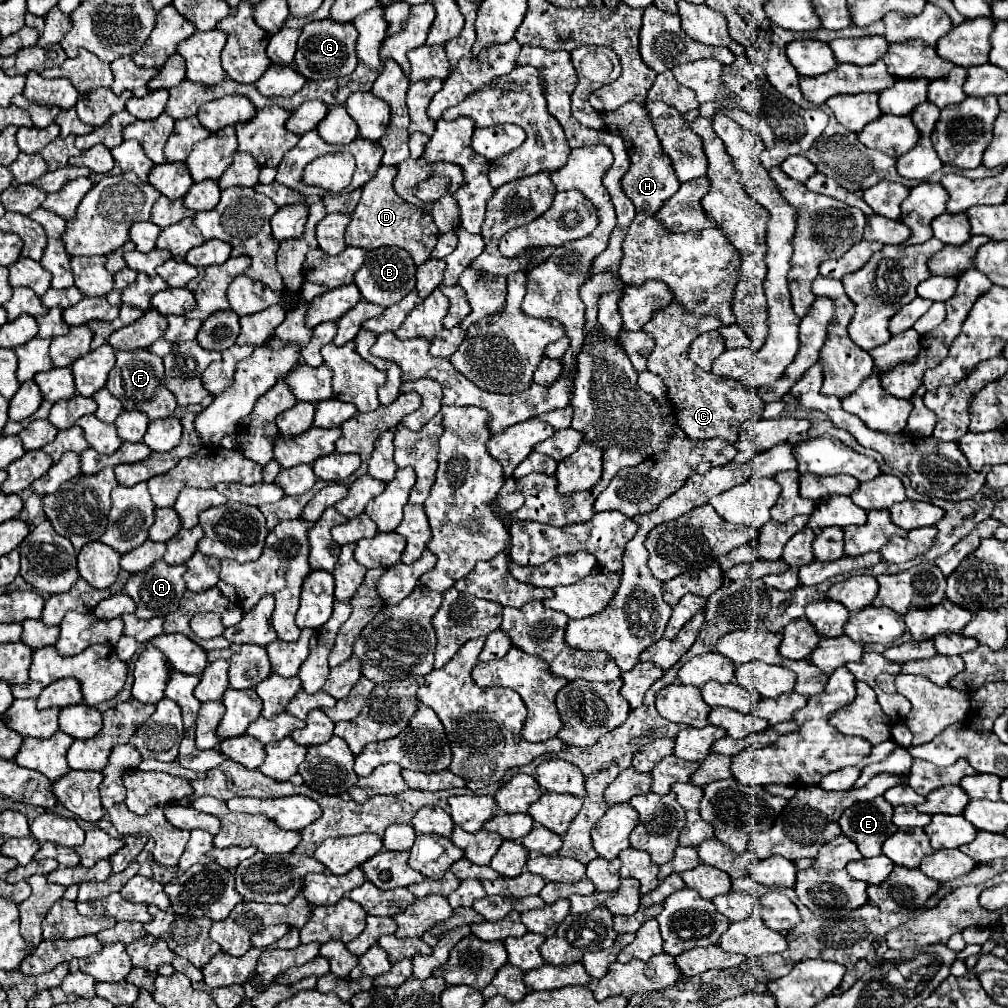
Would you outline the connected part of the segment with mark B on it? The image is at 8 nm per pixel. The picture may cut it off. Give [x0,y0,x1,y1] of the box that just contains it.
[354,247,416,307]

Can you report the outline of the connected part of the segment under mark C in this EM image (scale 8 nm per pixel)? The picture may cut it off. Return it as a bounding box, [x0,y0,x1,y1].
[644,303,764,443]

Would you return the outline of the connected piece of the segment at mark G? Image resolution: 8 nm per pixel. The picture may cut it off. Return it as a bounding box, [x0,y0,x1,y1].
[294,19,358,79]

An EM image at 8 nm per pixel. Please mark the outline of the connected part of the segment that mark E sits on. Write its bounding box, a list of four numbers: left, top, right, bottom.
[838,797,898,857]

